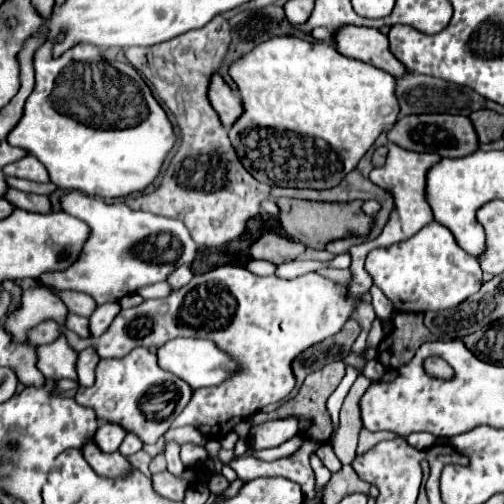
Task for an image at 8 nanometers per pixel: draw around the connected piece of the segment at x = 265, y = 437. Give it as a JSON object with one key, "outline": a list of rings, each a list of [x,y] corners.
{"outline":[[[296,417],[280,419],[280,421],[268,421],[260,427],[254,427],[250,431],[250,445],[252,449],[272,449],[282,445],[284,441],[292,439],[298,433],[298,421]]]}

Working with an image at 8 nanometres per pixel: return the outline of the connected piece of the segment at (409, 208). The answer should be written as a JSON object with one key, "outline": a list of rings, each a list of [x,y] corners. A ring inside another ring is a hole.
{"outline":[[[390,143],[386,165],[372,169],[370,173],[370,181],[376,183],[378,187],[388,189],[396,199],[396,209],[392,211],[384,231],[400,231],[400,241],[404,241],[404,231],[420,231],[426,223],[434,221],[432,207],[428,207],[428,201],[426,201],[426,175],[430,167],[434,167],[438,161],[440,161],[440,155],[436,153],[414,153]]]}

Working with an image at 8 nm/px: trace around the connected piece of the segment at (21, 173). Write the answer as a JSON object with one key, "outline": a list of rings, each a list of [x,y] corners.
{"outline":[[[26,155],[24,159],[10,163],[8,167],[2,169],[8,177],[20,177],[20,179],[28,179],[28,181],[36,181],[36,183],[48,183],[48,171],[46,167],[32,155]]]}

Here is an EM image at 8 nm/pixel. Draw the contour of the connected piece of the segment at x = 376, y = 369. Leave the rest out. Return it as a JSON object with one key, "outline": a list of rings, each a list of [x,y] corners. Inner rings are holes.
{"outline":[[[372,359],[372,361],[368,361],[368,363],[366,363],[364,377],[368,377],[368,379],[380,379],[382,375],[384,375],[384,367],[382,367],[376,359]]]}

